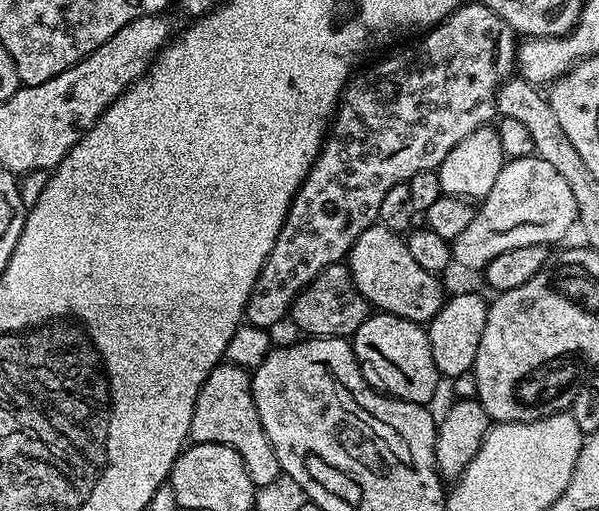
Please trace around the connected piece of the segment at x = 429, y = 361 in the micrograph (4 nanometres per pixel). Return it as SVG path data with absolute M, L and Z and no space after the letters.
M388 312L372 314L355 331L353 347L365 382L376 391L414 404L427 406L432 403L430 400L439 388L441 377L437 366L433 366L433 353L429 351L424 325Z

